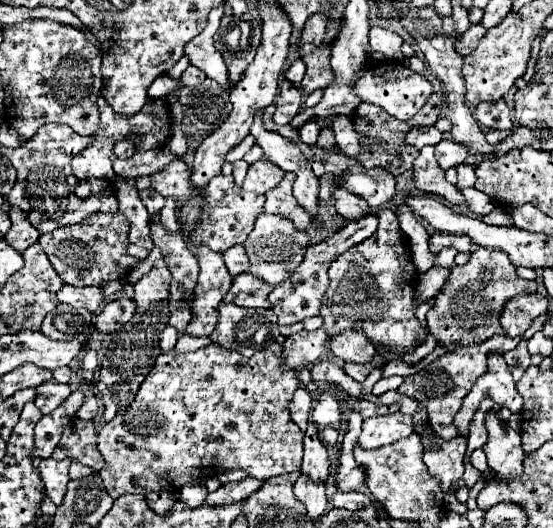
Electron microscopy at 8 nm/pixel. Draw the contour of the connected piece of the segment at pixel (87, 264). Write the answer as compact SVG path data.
M110 214L106 216L106 224L98 226L64 226L50 234L40 236L40 244L44 252L48 254L54 270L60 274L60 278L66 284L74 286L102 286L102 282L108 280L122 280L136 264L138 260L126 254L128 248L128 230L130 222L122 214Z

